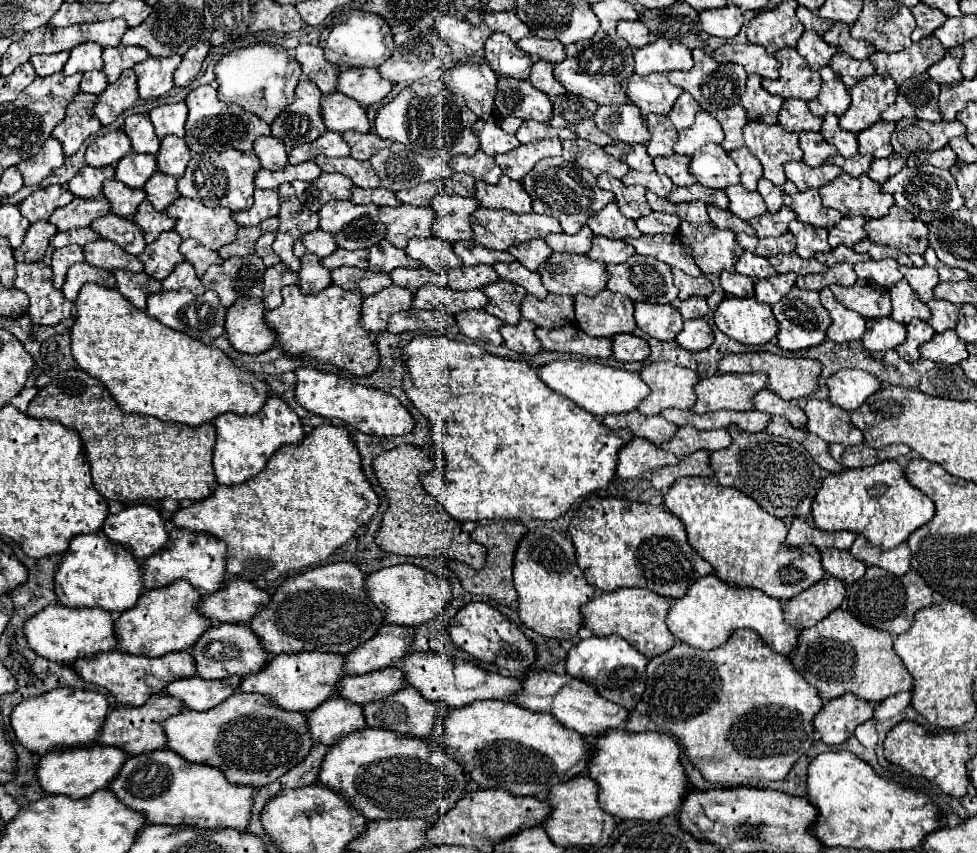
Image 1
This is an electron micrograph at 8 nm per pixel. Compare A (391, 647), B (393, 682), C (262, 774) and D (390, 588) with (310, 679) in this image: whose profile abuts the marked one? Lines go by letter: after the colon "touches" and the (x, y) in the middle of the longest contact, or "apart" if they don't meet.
A: touches (343, 666)
B: touches (337, 684)
C: touches (272, 701)
D: apart

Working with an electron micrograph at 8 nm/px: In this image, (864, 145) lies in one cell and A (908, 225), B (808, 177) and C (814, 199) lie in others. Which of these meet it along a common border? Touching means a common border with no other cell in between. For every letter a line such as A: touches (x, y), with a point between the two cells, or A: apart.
A: apart
B: apart
C: apart

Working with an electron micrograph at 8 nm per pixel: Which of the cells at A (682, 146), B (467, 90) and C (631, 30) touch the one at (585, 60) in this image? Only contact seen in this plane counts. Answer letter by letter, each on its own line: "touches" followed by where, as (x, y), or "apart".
A: apart
B: apart
C: touches (623, 38)

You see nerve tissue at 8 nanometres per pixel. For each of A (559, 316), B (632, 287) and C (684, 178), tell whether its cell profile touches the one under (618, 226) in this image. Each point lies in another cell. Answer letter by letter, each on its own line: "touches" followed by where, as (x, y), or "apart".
A: apart
B: apart
C: apart

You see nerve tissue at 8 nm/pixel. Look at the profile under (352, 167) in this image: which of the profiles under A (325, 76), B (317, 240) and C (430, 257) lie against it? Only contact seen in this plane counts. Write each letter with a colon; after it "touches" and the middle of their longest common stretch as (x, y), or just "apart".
A: apart
B: apart
C: apart

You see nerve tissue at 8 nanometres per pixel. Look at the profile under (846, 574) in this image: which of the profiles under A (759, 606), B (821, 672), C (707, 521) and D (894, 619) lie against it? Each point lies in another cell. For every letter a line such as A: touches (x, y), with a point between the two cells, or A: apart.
A: apart
B: apart
C: touches (821, 563)
D: touches (858, 578)

